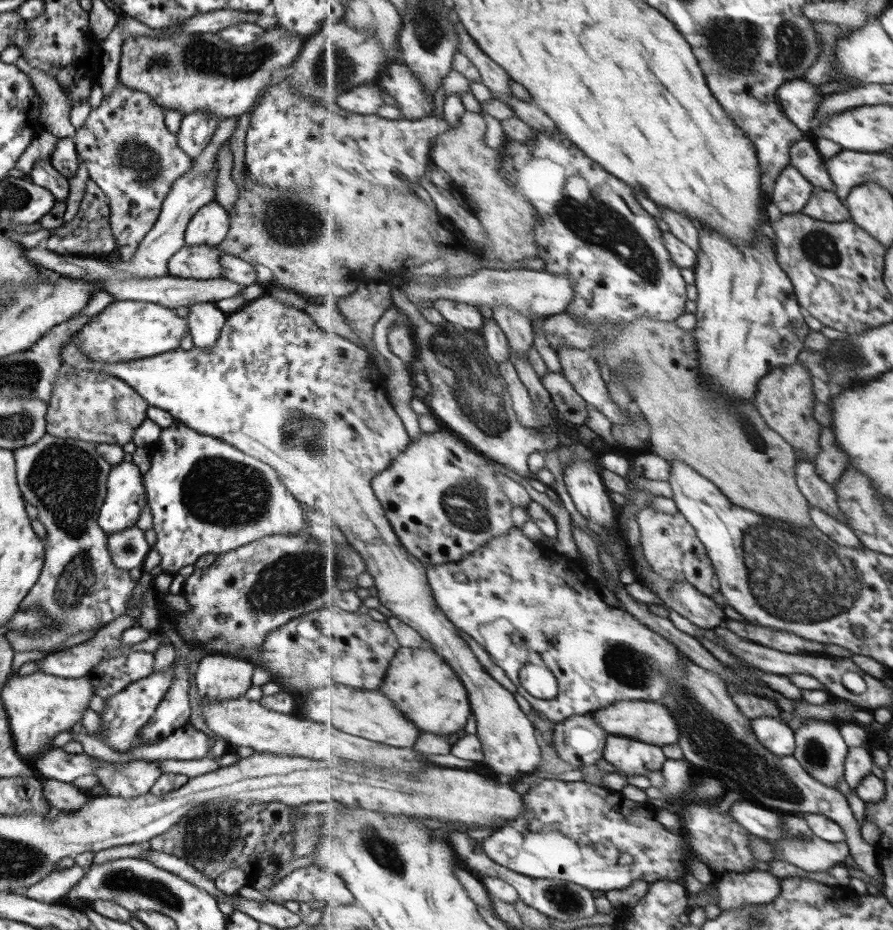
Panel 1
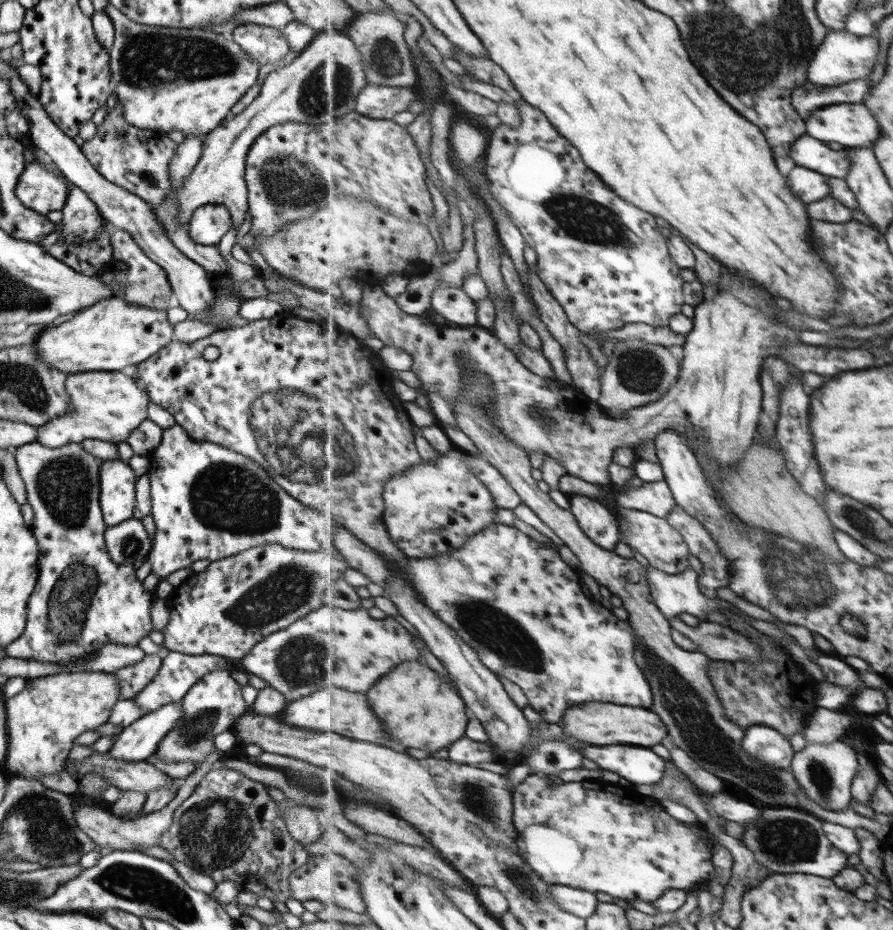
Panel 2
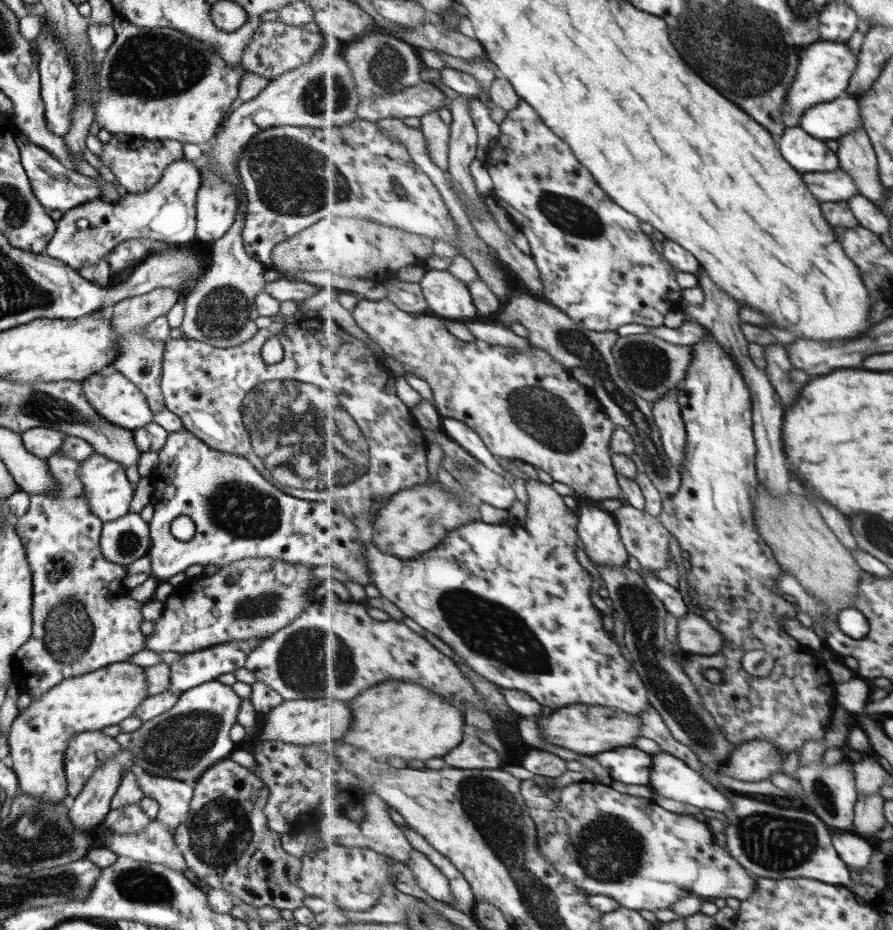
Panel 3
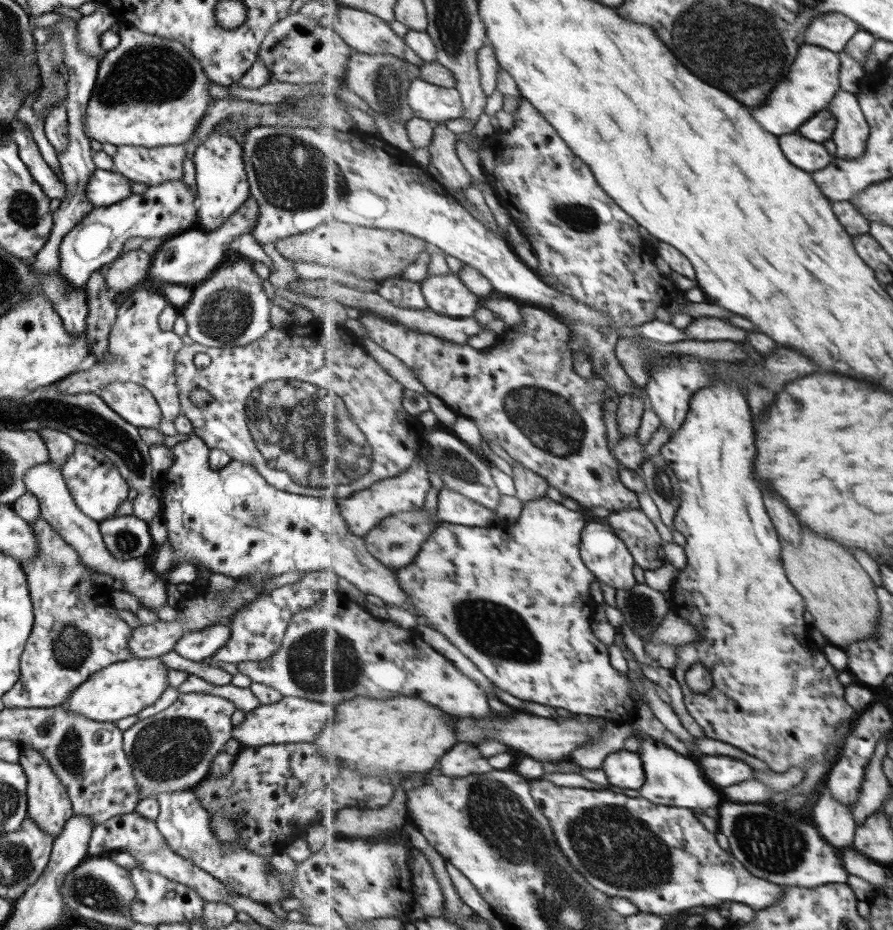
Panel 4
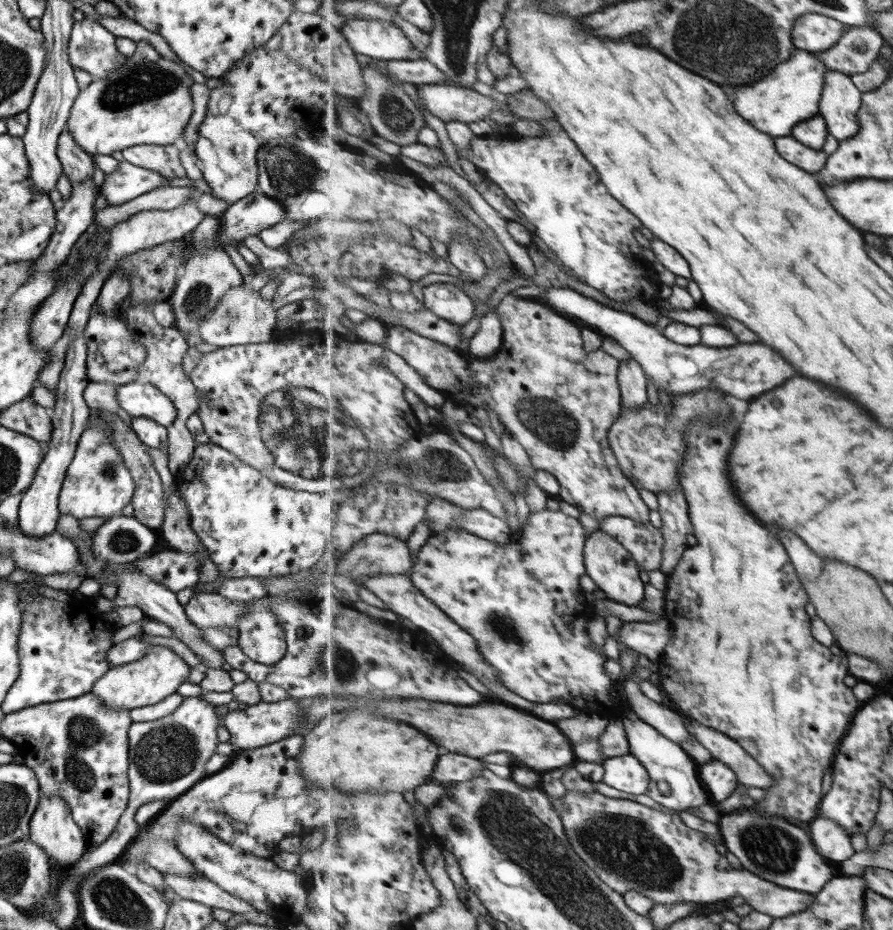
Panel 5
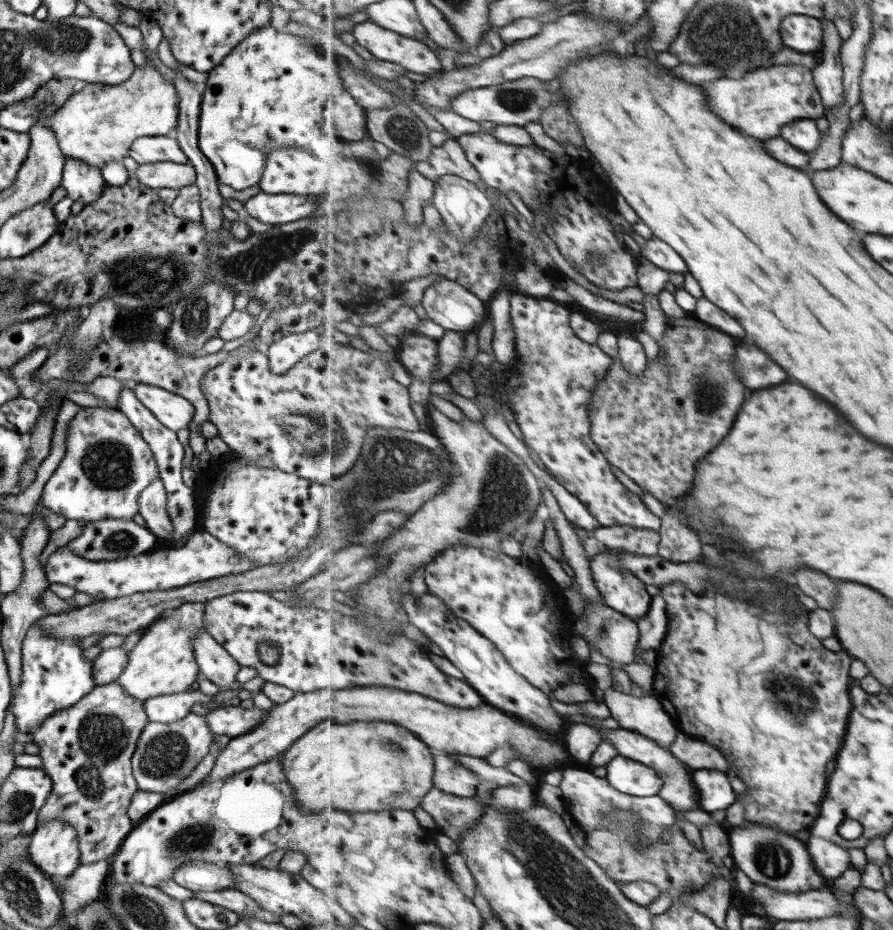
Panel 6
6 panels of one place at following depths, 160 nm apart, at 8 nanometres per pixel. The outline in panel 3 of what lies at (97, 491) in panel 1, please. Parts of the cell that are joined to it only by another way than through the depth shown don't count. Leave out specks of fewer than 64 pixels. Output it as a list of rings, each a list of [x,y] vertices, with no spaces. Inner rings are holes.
[[[60,454],[41,459],[47,463],[60,488],[58,496],[44,492],[29,494],[27,512],[14,519],[16,535],[23,545],[31,574],[32,626],[29,639],[14,653],[11,679],[20,693],[31,695],[32,701],[66,678],[127,661],[145,649],[145,638],[139,629],[139,624],[143,622],[140,613],[143,604],[127,596],[129,590],[123,584],[123,578],[127,575],[124,565],[109,562],[101,554],[98,540],[102,522],[89,512],[83,496],[82,484],[76,475],[80,461]]]

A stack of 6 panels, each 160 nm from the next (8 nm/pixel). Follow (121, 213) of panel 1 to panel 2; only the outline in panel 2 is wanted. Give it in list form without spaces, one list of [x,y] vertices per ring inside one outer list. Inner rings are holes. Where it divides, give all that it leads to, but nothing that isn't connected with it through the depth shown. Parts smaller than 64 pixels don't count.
[[[115,104],[115,107],[107,112],[101,125],[96,126],[95,135],[89,141],[84,141],[79,150],[101,178],[141,197],[151,209],[158,207],[171,184],[169,160],[176,150],[175,142],[163,132],[137,129],[127,124],[121,112],[121,105]],[[115,229],[110,235],[109,243],[112,251],[112,261],[119,260],[126,266],[126,270],[122,273],[126,282],[124,292],[121,294],[124,301],[127,304],[137,304],[143,308],[157,308],[166,311],[174,303],[170,284],[166,279],[166,272],[147,258],[125,231]]]

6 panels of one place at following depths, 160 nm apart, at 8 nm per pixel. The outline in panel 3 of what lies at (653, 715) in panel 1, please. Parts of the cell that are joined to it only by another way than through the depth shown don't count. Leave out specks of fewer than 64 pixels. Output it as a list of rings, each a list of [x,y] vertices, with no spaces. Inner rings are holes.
[[[575,703],[571,707],[561,707],[559,712],[556,710],[537,722],[547,742],[589,756],[614,748],[633,747],[637,738],[643,737],[640,729],[643,726],[643,719],[640,715],[621,711],[621,708],[613,709],[597,704]]]

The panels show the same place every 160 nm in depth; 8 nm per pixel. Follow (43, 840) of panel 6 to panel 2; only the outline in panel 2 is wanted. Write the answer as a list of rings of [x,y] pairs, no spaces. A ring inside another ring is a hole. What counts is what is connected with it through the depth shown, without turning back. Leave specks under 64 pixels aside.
[[[97,671],[61,672],[39,678],[27,678],[27,687],[23,687],[9,700],[4,701],[6,714],[7,752],[5,768],[17,777],[29,779],[42,778],[64,770],[67,755],[80,734],[93,731],[107,723],[111,707],[118,701],[118,680],[113,673]]]

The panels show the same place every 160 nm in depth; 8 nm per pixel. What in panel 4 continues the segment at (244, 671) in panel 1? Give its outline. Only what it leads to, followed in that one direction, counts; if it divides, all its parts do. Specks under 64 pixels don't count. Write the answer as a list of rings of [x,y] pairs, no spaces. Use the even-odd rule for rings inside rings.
[[[189,692],[189,693],[178,693],[176,700],[169,705],[165,710],[157,712],[155,716],[149,716],[149,718],[143,718],[143,720],[136,720],[132,726],[129,726],[125,731],[122,732],[122,749],[125,753],[126,759],[128,760],[133,780],[135,781],[139,799],[146,797],[154,797],[160,792],[173,792],[174,790],[185,790],[192,789],[197,786],[202,780],[206,780],[206,775],[210,767],[211,759],[218,753],[223,751],[223,744],[231,737],[231,714],[235,712],[236,708],[234,704],[226,698],[221,696],[213,695],[212,693],[205,692]]]

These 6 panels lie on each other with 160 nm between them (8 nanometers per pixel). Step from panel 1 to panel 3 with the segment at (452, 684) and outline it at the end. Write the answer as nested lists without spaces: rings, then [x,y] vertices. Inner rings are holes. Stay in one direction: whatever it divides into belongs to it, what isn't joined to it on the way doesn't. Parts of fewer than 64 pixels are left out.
[[[387,680],[368,688],[353,699],[353,714],[357,722],[341,741],[352,744],[377,756],[377,760],[389,762],[391,758],[403,760],[431,760],[449,754],[463,742],[465,718],[448,698],[429,692],[416,682]]]

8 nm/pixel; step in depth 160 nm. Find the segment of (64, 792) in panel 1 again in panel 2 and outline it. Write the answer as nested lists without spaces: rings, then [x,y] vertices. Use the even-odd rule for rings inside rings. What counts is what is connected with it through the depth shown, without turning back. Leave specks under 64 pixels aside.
[[[212,748],[212,751],[205,756],[204,760],[199,764],[198,769],[195,768],[184,780],[183,784],[176,790],[175,796],[159,810],[143,815],[139,819],[131,819],[126,821],[115,817],[111,811],[107,809],[99,809],[84,803],[78,795],[72,795],[72,809],[74,821],[77,823],[79,830],[82,830],[95,844],[100,848],[109,848],[116,851],[133,851],[137,848],[149,848],[149,846],[158,846],[160,836],[169,828],[172,823],[172,814],[174,810],[193,792],[201,777],[212,768],[212,764],[219,758],[220,750]]]

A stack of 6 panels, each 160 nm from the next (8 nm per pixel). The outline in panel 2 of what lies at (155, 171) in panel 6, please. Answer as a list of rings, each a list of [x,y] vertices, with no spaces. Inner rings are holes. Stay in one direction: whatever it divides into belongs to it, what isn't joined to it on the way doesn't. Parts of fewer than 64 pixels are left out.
[[[29,162],[17,179],[15,196],[24,207],[39,214],[61,210],[68,195],[70,183],[59,173],[45,170],[37,162]]]

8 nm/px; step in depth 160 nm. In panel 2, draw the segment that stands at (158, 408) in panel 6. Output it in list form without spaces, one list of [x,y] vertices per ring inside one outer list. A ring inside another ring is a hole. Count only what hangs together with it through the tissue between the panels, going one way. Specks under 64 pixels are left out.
[[[120,371],[76,372],[65,376],[63,386],[70,400],[70,412],[36,428],[35,441],[47,448],[59,448],[85,439],[117,444],[123,442],[146,419],[148,396],[133,379]]]

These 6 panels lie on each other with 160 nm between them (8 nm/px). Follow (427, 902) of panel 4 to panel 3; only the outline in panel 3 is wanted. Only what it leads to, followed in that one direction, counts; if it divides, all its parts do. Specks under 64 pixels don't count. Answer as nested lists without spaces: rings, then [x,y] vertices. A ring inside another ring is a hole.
[[[414,848],[411,851],[411,862],[407,866],[412,871],[416,884],[431,898],[444,903],[453,900],[449,879],[423,852]]]

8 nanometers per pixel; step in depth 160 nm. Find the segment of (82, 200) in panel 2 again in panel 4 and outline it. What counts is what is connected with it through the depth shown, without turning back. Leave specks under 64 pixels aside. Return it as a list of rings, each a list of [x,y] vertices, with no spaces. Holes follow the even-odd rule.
[[[177,179],[149,187],[140,194],[131,193],[115,204],[94,207],[59,243],[57,272],[70,288],[83,289],[91,273],[113,262],[129,238],[170,239],[195,227],[197,204],[194,202],[195,196]]]

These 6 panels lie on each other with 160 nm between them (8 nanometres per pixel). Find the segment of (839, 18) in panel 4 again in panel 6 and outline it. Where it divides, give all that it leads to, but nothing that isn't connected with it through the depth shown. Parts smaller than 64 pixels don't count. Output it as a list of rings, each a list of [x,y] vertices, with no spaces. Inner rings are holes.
[[[789,15],[782,24],[784,44],[800,53],[819,52],[824,39],[823,23],[809,15]]]

